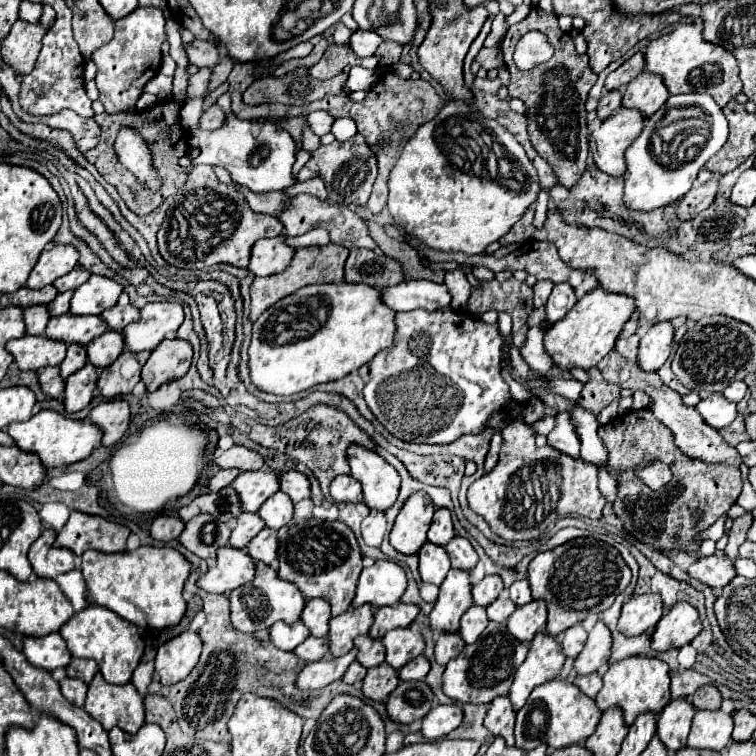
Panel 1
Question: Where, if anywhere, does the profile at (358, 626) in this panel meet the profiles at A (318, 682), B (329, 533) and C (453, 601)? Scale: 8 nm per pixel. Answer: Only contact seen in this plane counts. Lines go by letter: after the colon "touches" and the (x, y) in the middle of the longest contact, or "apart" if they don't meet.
A: touches (341, 655)
B: touches (341, 613)
C: apart

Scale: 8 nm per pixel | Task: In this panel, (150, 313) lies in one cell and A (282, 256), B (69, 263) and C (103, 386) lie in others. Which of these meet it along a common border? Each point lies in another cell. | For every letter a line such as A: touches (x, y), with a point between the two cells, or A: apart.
A: apart
B: apart
C: touches (137, 352)

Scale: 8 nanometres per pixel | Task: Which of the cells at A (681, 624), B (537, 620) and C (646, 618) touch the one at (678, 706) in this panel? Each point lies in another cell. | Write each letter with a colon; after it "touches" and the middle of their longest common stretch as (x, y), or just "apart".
A: apart
B: apart
C: apart

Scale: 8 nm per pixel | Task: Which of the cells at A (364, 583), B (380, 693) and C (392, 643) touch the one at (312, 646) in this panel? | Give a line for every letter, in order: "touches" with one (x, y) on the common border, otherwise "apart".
A: apart
B: apart
C: apart

